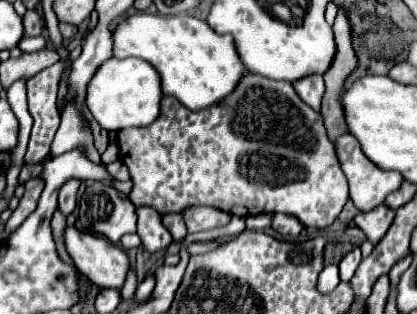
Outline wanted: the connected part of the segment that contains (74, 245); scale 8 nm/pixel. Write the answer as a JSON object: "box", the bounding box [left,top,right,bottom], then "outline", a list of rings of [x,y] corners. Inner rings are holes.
{"box":[66,226,130,290],"outline":[[[74,226],[66,228],[66,250],[76,268],[98,288],[120,290],[126,282],[130,260],[122,248],[100,236],[82,234]]]}

